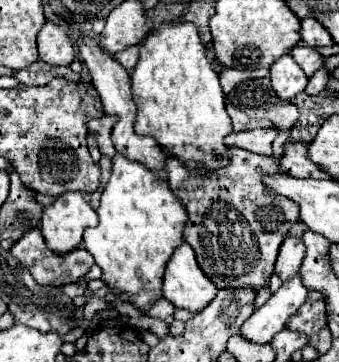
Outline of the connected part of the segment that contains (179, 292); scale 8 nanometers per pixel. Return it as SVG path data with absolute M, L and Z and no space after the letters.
M182 242L168 260L162 280L162 294L174 306L190 312L202 310L218 294L216 286L198 268L194 250L188 242Z

